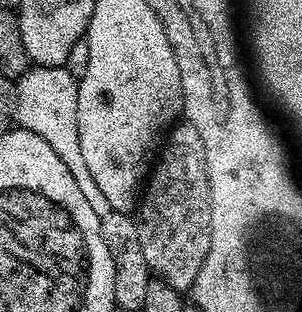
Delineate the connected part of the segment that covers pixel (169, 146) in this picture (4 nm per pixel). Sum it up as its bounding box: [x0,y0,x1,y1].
[135,123,209,291]

